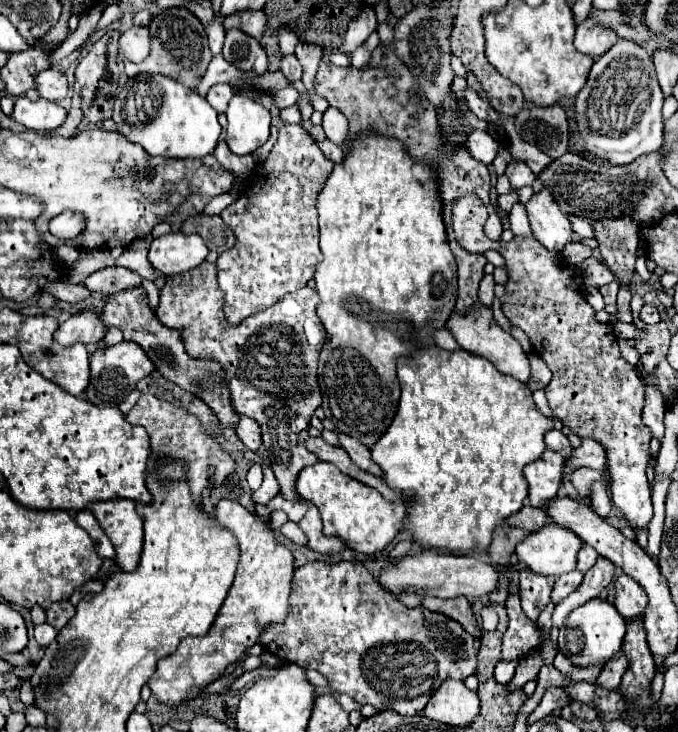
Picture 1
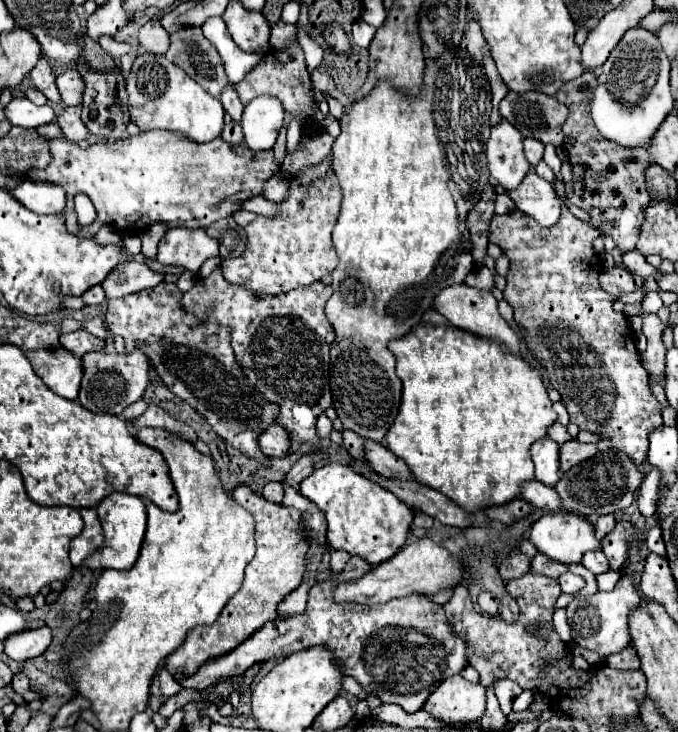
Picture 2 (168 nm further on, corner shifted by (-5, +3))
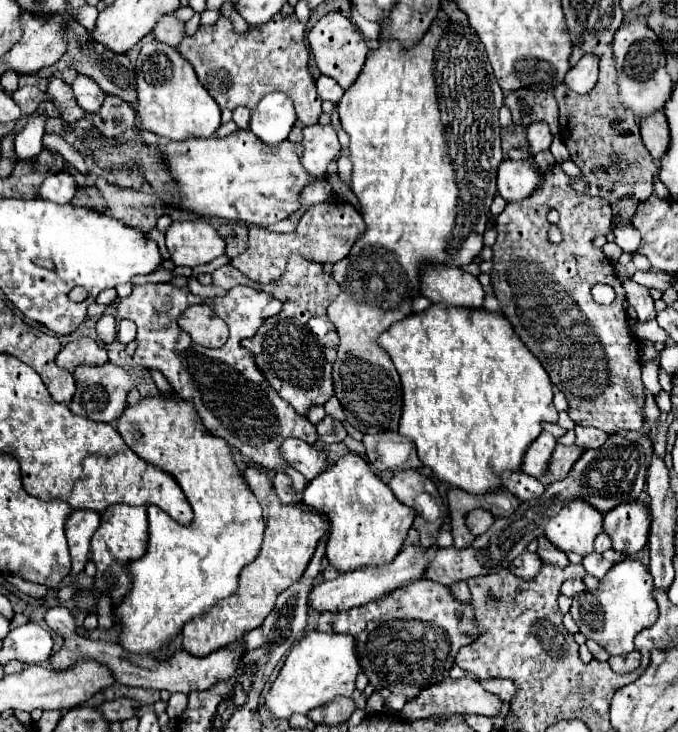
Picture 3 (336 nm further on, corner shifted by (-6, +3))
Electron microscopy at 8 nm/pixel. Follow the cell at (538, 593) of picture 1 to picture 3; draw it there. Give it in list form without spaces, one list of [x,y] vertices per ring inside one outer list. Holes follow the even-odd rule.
[[[541,535],[537,541],[539,541],[537,553],[539,553],[543,563],[551,563],[551,565],[557,565],[557,567],[567,567],[569,565],[567,555],[563,551],[559,551],[545,535]]]

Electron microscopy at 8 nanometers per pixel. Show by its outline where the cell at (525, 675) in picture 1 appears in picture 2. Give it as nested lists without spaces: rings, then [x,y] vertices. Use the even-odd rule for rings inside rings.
[[[502,679],[494,685],[494,691],[503,713],[508,715],[512,711],[512,701],[522,693],[522,687],[518,683],[512,683],[510,679]]]

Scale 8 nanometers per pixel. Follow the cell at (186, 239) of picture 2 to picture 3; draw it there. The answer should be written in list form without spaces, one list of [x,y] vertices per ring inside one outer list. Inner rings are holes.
[[[173,221],[167,229],[169,259],[175,265],[195,267],[225,253],[225,241],[207,221]]]

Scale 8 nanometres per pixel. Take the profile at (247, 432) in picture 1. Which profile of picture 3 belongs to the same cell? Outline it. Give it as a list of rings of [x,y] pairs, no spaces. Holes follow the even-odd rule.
[[[287,439],[281,445],[281,453],[283,457],[289,461],[289,465],[297,471],[301,471],[307,481],[315,479],[319,473],[323,473],[329,465],[329,457],[327,451],[323,451],[321,447],[313,447],[301,439]]]

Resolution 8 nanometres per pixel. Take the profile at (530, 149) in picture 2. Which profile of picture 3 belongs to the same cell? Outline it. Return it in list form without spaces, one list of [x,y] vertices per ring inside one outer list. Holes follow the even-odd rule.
[[[535,121],[533,125],[529,125],[527,137],[529,137],[529,143],[531,143],[531,151],[533,153],[547,151],[549,145],[551,145],[551,139],[553,139],[553,135],[549,131],[549,125],[545,121]]]

